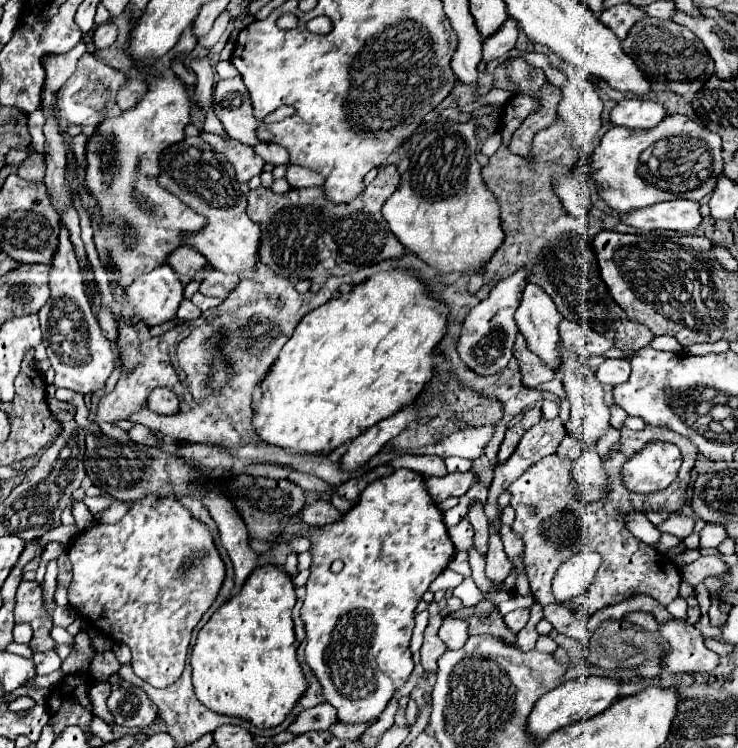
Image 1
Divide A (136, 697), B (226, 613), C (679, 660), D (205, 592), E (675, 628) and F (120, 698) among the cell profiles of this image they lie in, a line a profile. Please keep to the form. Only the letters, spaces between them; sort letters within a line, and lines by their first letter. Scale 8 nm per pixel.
A F
B
C E
D

